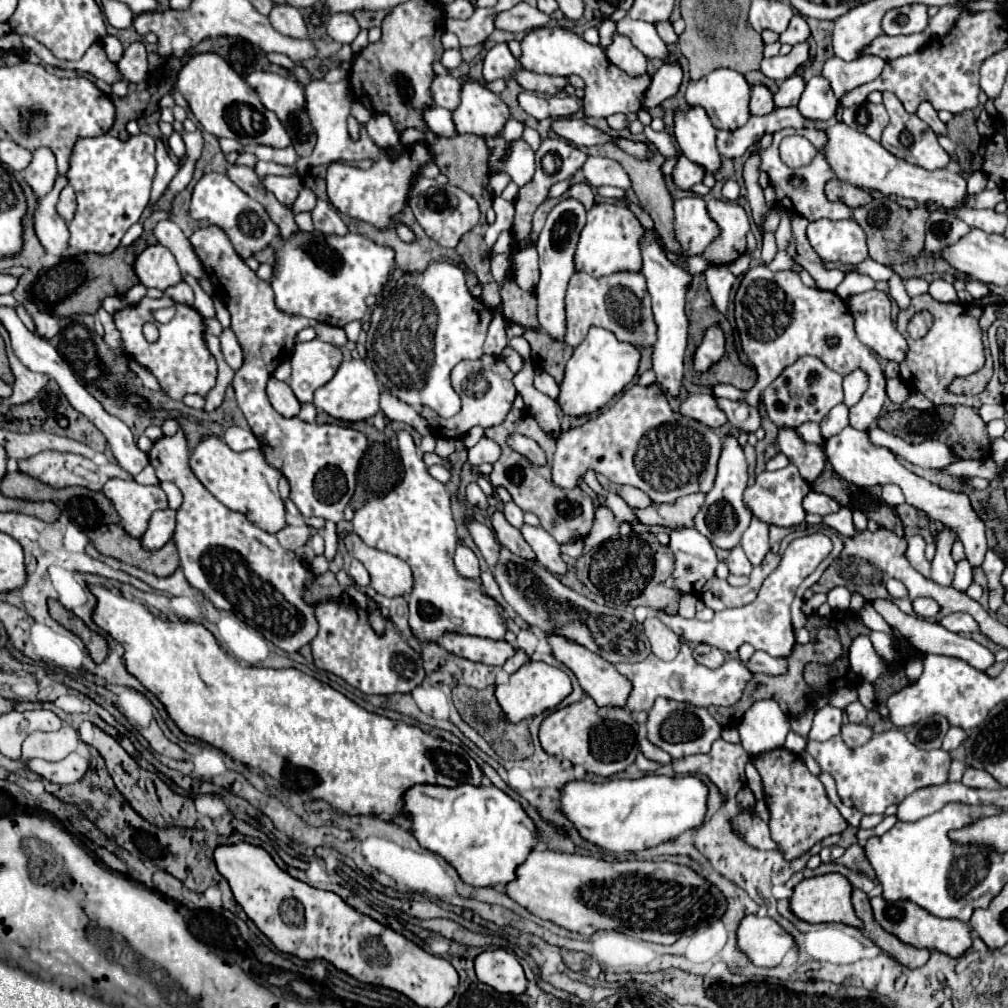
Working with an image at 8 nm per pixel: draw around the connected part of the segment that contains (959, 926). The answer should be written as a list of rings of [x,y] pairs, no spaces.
[[[875,897],[871,899],[871,907],[875,913],[875,921],[889,933],[893,933],[895,937],[899,937],[899,941],[913,945],[917,949],[937,949],[949,957],[961,957],[969,947],[971,947],[971,931],[969,925],[957,919],[939,919],[931,913],[927,913],[925,909],[913,905],[911,901],[895,901],[895,903],[887,903],[883,897]]]

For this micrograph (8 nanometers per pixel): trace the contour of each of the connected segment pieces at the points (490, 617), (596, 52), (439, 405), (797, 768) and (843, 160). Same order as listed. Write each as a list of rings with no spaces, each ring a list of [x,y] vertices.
[[[407,431],[397,433],[403,461],[403,481],[383,497],[369,499],[353,517],[353,531],[369,545],[401,557],[413,571],[413,589],[409,593],[409,627],[415,639],[437,643],[445,633],[477,635],[503,639],[503,609],[485,593],[475,579],[459,577],[453,565],[457,547],[455,521],[451,515],[451,499],[443,483],[435,481],[417,457],[417,447]]]
[[[541,27],[529,31],[521,39],[519,69],[539,75],[579,75],[585,81],[585,117],[609,117],[613,113],[637,113],[641,109],[641,93],[649,87],[649,75],[629,77],[619,67],[609,63],[599,45],[585,43],[579,35],[561,27]]]
[[[431,263],[425,273],[405,273],[391,293],[385,309],[371,313],[371,329],[367,331],[367,363],[389,391],[413,407],[431,407],[441,417],[453,417],[461,409],[461,399],[451,387],[449,373],[461,359],[479,359],[483,355],[483,341],[491,323],[491,311],[477,301],[467,289],[462,269],[449,263]]]
[[[781,747],[769,753],[759,753],[757,757],[751,759],[751,763],[755,765],[763,779],[771,837],[787,861],[801,857],[817,841],[833,833],[843,833],[847,829],[847,821],[829,801],[823,783],[819,781],[819,777],[809,773],[809,769],[805,767],[803,759],[797,753],[789,753],[785,747]]]
[[[843,121],[829,127],[825,133],[829,133],[829,141],[825,145],[825,159],[829,161],[829,167],[833,169],[839,181],[857,185],[861,189],[877,189],[885,195],[909,197],[919,203],[937,203],[939,207],[945,207],[945,209],[953,209],[961,205],[967,197],[967,181],[957,171],[951,171],[947,167],[927,171],[923,167],[897,159],[887,149],[883,149],[881,143],[873,141],[865,133],[851,129]]]

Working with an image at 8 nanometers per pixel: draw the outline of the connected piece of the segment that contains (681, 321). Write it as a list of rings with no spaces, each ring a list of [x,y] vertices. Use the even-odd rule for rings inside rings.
[[[645,231],[645,237],[641,241],[643,249],[643,269],[641,273],[647,279],[649,295],[653,299],[653,313],[657,323],[657,343],[653,347],[653,371],[657,375],[657,383],[661,389],[671,395],[679,397],[681,381],[683,381],[683,355],[687,349],[687,315],[685,315],[685,295],[689,281],[693,275],[685,273],[683,269],[675,267],[663,253],[663,249],[655,243],[653,233]]]

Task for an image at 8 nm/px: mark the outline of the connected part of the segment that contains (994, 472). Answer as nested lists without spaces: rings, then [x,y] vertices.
[[[985,459],[985,461],[959,461],[953,463],[945,469],[951,475],[963,475],[963,477],[983,477],[987,481],[993,481],[999,477],[999,467],[993,463],[993,459]]]

